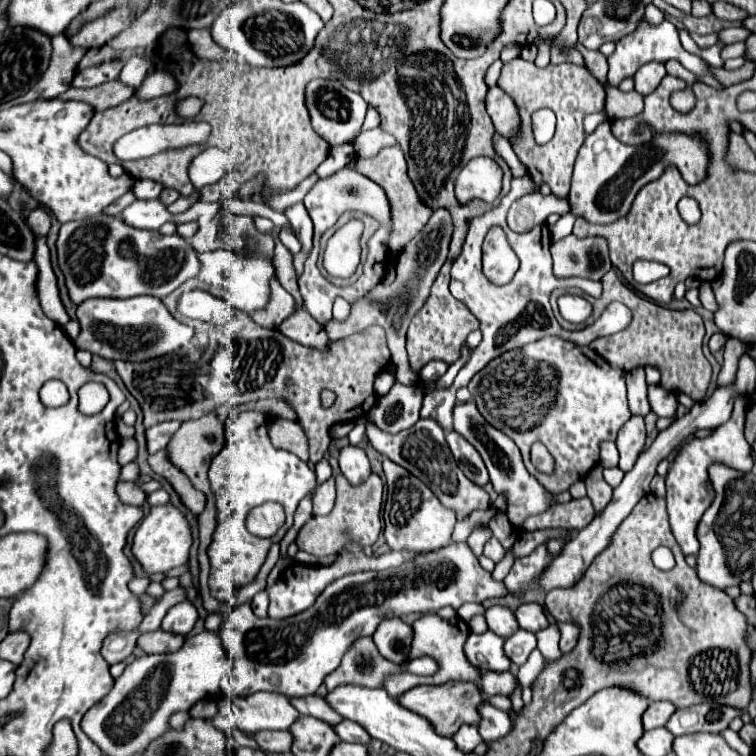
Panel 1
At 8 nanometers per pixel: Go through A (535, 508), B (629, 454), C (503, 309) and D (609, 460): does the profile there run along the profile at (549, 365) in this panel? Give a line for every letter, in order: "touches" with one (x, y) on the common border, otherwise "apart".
A: touches (517, 448)
B: touches (621, 427)
C: touches (522, 346)
D: touches (599, 448)

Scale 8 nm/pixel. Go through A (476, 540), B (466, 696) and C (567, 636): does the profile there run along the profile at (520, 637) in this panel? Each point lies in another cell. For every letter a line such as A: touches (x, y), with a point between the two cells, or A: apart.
A: apart
B: apart
C: apart

